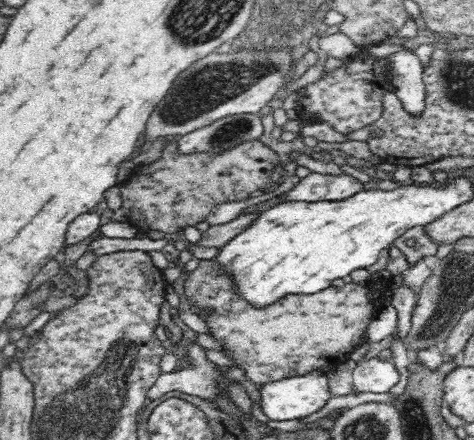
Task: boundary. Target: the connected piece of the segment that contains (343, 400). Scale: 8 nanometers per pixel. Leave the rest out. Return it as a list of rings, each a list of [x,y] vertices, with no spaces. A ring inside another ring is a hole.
[[[348,393],[348,395],[332,395],[326,405],[318,411],[311,413],[309,416],[300,418],[300,423],[312,423],[318,419],[327,416],[331,411],[336,409],[348,409],[356,405],[368,402],[386,402],[393,403],[397,398],[391,393]]]

